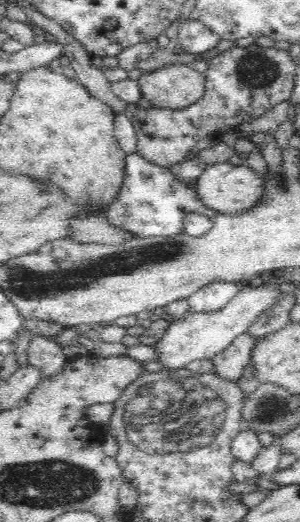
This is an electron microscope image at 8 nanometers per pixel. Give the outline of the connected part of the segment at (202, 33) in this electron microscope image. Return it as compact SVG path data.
M192 19L183 22L177 35L178 44L184 50L192 54L201 54L216 48L221 44L221 36L208 28L205 24Z

